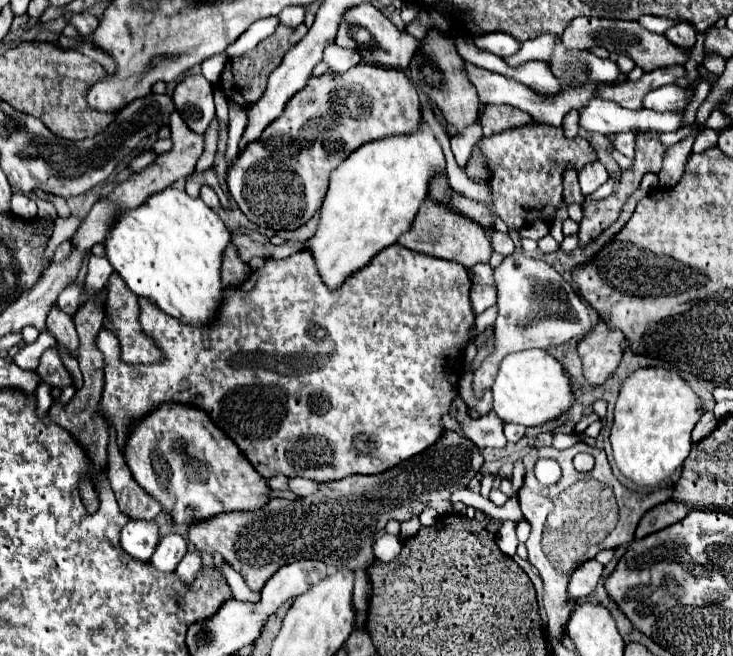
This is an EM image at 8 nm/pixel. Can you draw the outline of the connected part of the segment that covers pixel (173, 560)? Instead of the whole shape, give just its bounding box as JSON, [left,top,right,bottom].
[151,534,187,574]

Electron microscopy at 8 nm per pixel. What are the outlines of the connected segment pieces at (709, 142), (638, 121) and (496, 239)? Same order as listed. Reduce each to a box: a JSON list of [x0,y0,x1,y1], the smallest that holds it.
[[693,128,717,152],[579,92,685,136],[491,232,515,256]]

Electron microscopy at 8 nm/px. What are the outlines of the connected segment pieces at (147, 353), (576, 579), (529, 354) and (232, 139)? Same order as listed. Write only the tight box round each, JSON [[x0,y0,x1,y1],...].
[[103,272,161,364],[567,560,603,600],[493,348,573,426],[226,102,247,161]]

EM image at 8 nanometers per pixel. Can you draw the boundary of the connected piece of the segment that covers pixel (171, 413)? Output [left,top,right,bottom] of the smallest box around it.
[125,404,271,526]

